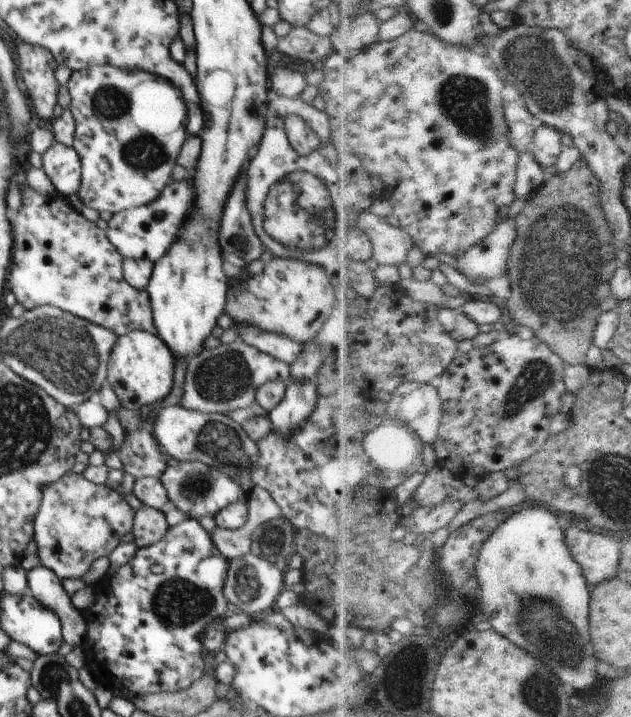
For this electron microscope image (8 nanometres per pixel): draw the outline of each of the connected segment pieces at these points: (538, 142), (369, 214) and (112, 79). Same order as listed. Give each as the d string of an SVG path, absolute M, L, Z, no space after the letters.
M551 125L540 126L532 145L532 151L543 168L554 166L559 162L562 152L564 133Z
M376 209L364 211L359 217L357 227L373 241L374 264L402 266L416 245L410 232L403 227L392 226L385 213L379 214Z
M94 65L74 71L66 86L72 100L69 112L75 125L73 148L81 163L81 184L77 196L82 203L99 213L118 214L154 202L160 196L160 190L168 184L187 138L188 114L179 89L150 72L122 70L111 65Z

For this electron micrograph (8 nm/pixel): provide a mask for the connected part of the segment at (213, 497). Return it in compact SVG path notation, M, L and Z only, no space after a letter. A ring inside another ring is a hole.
M171 457L160 480L166 488L169 506L182 510L190 519L196 521L204 516L215 517L218 512L222 511L222 508L226 508L228 504L234 504L236 500L245 497L238 482L234 482L226 474L222 474L216 468L210 468L202 462L184 462Z

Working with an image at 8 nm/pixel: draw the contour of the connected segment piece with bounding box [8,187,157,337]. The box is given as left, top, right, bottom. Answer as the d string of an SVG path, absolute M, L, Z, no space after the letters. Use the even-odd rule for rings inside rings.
M32 188L22 189L22 206L12 220L12 266L8 286L16 294L16 301L26 311L37 307L57 307L90 323L114 332L120 337L134 330L144 330L157 335L151 314L151 305L145 290L137 290L123 278L124 258L107 238L107 232L89 222L62 196L44 196Z

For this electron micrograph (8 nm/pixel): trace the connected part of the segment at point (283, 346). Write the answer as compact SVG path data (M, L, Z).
M240 323L237 326L239 338L249 346L270 354L276 360L292 366L294 360L302 354L300 343L291 340L288 336L262 331L257 325Z

